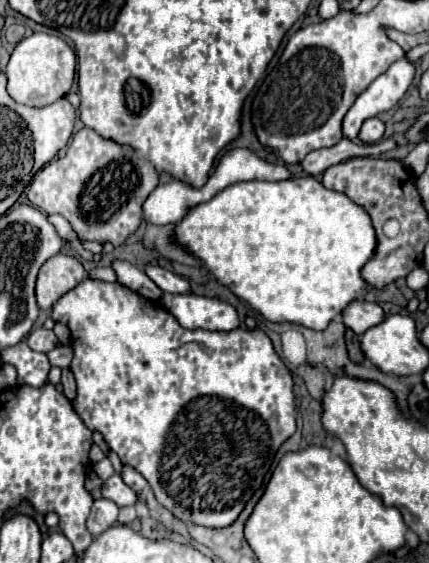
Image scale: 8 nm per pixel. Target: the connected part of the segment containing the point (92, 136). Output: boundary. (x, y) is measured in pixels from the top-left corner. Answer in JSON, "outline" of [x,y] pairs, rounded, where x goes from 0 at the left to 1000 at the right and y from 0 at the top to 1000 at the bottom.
{"outline":[[[189,227],[170,242],[156,274],[142,284],[119,284],[77,313],[72,327],[63,330],[63,352],[96,377],[142,380],[152,391],[161,391],[184,423],[282,437],[324,405],[333,387],[329,366],[352,337],[366,334],[366,316],[371,309],[357,302],[357,295],[338,281],[324,281],[324,270],[315,270],[305,259],[282,259],[273,252],[235,245],[212,227]]]}

